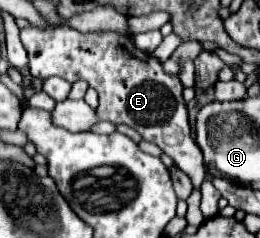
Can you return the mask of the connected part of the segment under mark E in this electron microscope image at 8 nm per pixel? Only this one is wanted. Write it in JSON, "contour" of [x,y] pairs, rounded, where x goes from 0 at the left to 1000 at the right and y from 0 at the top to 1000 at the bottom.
{"contour":[[[96,113],[81,122],[81,181],[112,231],[112,298],[127,324],[142,332],[181,332],[181,324],[242,324],[258,340],[335,340],[342,366],[358,366],[381,391],[381,441],[373,475],[388,508],[427,508],[442,525],[473,517],[473,525],[512,525],[519,550],[542,559],[542,576],[573,601],[596,601],[627,626],[635,651],[650,651],[673,693],[727,735],[727,752],[742,761],[750,794],[773,786],[781,752],[788,752],[788,685],[781,685],[781,643],[765,626],[765,609],[750,601],[742,567],[735,567],[735,525],[727,525],[727,466],[719,466],[719,433],[704,416],[704,357],[688,340],[688,324],[635,307],[619,256],[550,214],[527,206],[512,164],[481,139],[450,139],[450,130],[358,130],[358,139],[304,139],[288,122],[258,122],[258,113]]]}

